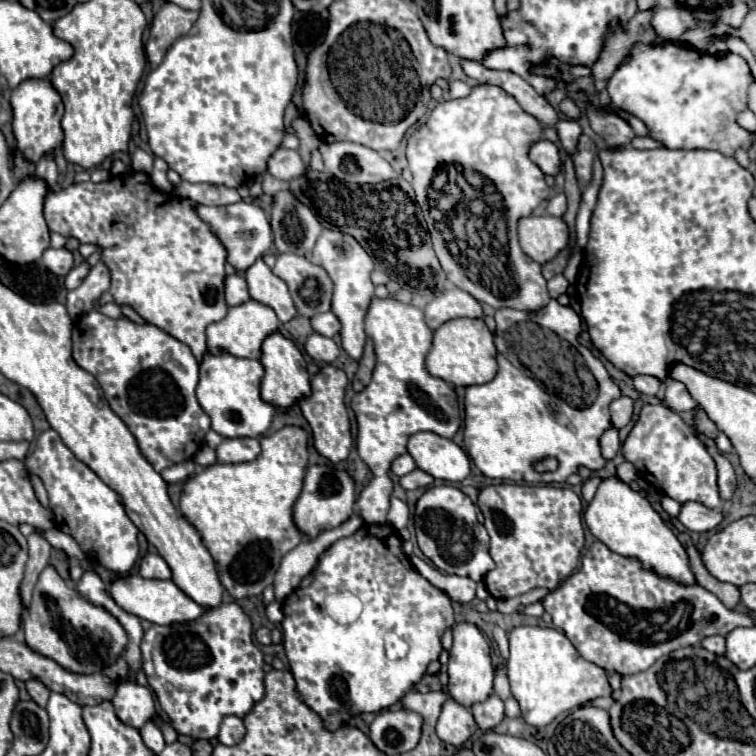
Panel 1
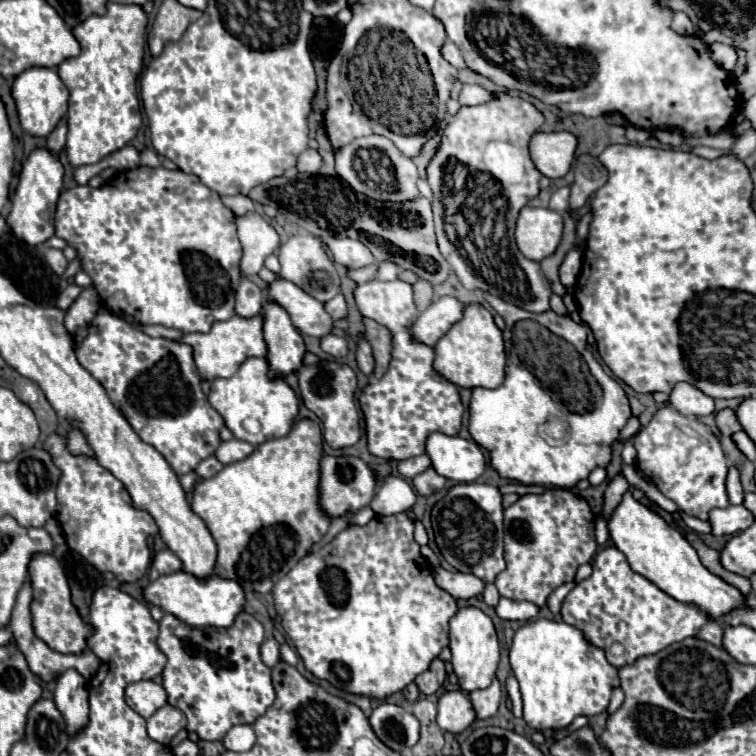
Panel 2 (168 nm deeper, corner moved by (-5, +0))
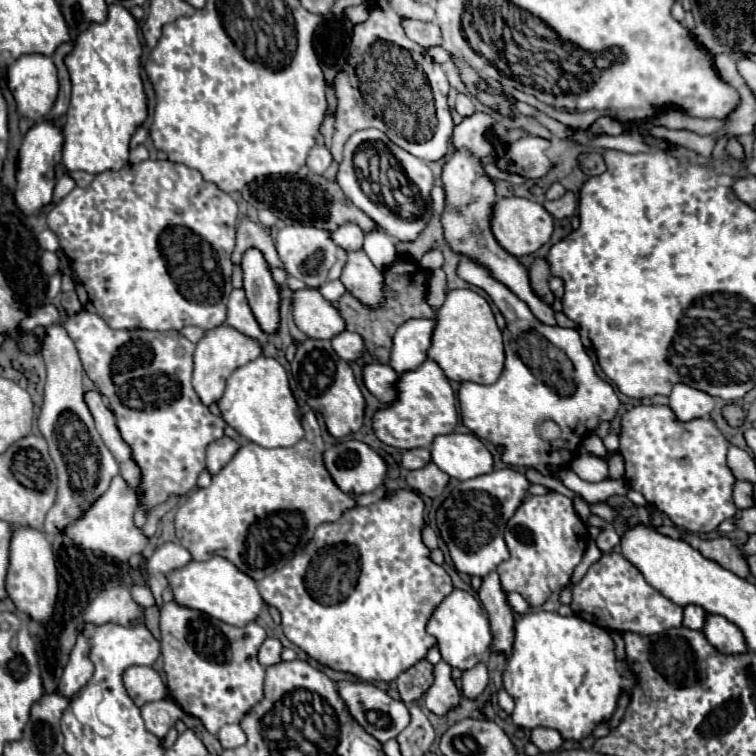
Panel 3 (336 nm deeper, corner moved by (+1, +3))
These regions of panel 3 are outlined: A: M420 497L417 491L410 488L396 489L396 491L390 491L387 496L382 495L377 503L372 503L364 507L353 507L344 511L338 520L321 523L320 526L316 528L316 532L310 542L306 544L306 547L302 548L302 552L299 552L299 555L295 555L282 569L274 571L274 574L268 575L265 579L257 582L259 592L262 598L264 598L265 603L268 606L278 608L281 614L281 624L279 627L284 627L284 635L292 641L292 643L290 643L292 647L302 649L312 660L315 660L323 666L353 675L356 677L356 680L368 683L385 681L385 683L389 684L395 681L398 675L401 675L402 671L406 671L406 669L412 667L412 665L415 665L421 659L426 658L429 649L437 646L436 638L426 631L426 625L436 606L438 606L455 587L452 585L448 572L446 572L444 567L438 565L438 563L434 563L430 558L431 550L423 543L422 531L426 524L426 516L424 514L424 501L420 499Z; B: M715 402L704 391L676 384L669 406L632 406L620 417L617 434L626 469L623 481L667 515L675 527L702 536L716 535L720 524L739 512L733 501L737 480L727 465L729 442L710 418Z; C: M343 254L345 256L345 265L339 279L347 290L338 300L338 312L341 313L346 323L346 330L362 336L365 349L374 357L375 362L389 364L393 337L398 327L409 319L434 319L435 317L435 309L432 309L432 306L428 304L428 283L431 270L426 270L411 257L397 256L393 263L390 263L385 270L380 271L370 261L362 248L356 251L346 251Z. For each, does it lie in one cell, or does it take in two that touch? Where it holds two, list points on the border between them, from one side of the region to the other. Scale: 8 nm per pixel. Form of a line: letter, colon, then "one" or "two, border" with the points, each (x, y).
A: one
B: two, border (669, 405), (675, 416), (682, 421), (698, 417), (709, 417)
C: two, border (383, 271), (381, 287), (383, 297), (377, 306), (367, 306), (359, 298), (346, 290)

